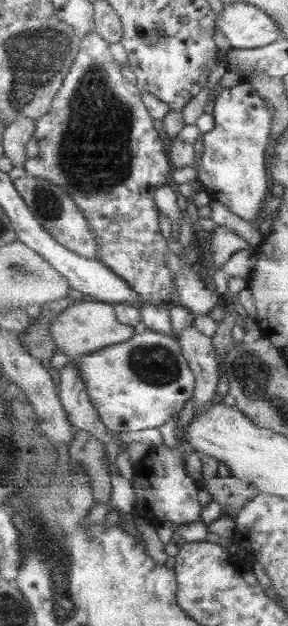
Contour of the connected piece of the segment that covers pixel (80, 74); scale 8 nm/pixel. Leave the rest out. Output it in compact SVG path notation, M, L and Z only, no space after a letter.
M97 32L83 36L79 55L72 66L71 72L65 77L62 88L56 93L51 111L36 121L34 137L38 140L40 151L35 158L28 159L24 164L27 174L38 176L39 178L46 178L49 182L54 182L57 186L61 186L63 190L66 190L66 193L70 194L71 198L74 198L74 201L82 207L82 211L89 218L89 223L94 229L94 234L98 235L99 251L102 252L99 254L99 259L107 264L123 280L127 281L131 285L131 288L141 295L143 300L149 300L151 302L169 301L173 290L176 290L176 284L174 281L174 272L167 259L167 239L163 237L161 228L159 228L159 220L161 218L159 218L159 209L157 202L155 202L155 193L158 188L170 182L173 166L170 158L167 157L167 152L165 151L163 142L161 142L159 132L153 128L153 117L151 117L150 111L142 99L142 90L138 85L131 84L123 76L120 62L111 53L111 44L103 36L97 34Z

